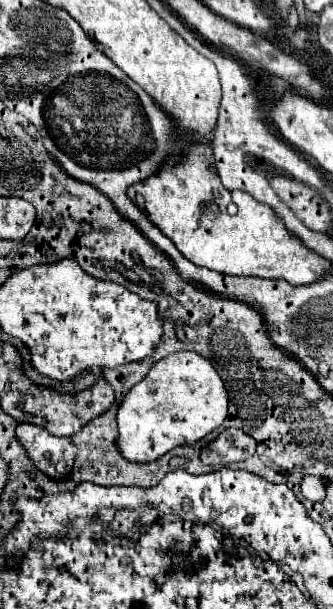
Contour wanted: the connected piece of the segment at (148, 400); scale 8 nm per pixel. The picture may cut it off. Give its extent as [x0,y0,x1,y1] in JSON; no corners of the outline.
[118,352,228,462]

